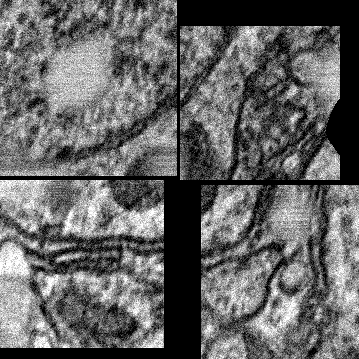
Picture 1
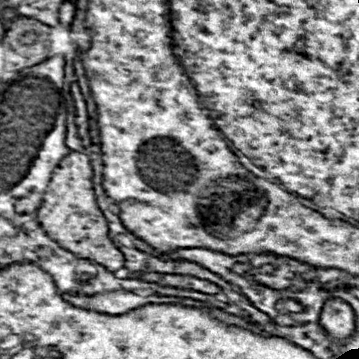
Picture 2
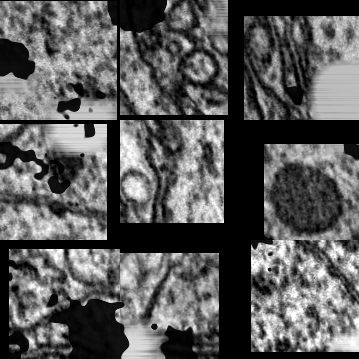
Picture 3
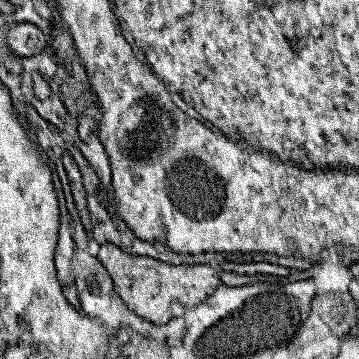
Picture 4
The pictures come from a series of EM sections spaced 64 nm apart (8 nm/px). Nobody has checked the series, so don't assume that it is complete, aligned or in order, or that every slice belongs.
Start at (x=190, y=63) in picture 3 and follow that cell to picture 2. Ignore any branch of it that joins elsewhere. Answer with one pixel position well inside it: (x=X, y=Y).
(x=336, y=319)

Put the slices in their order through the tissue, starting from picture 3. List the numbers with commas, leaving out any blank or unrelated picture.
3, 1, 4, 2

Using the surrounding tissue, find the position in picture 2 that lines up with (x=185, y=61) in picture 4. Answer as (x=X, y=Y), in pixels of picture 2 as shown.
(x=295, y=159)

